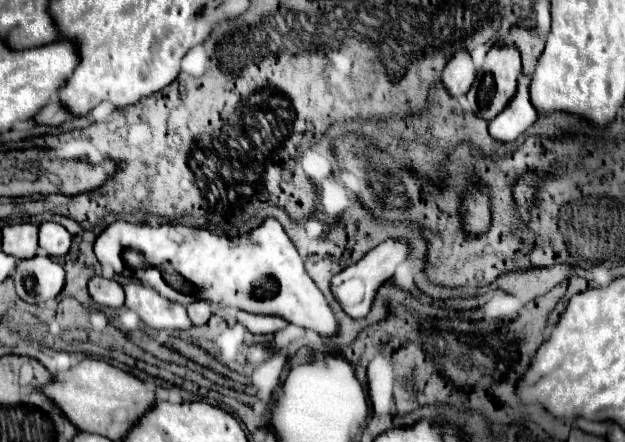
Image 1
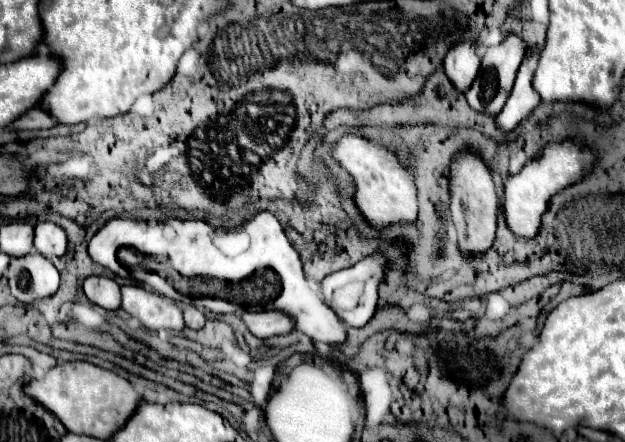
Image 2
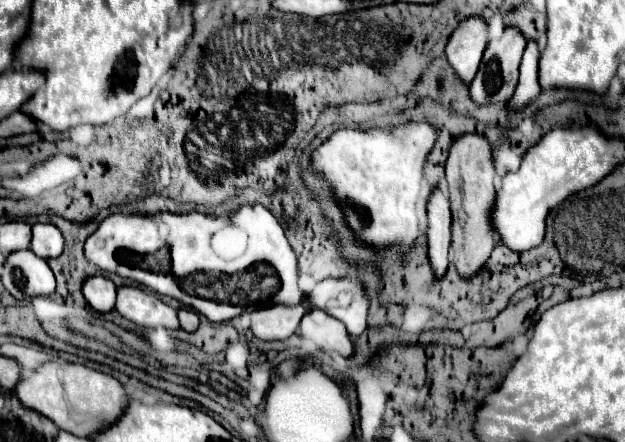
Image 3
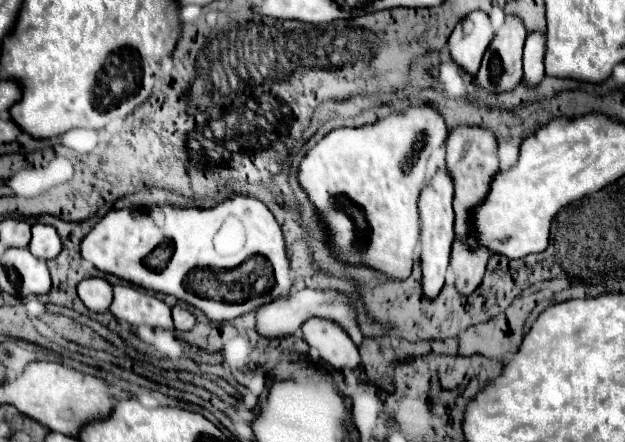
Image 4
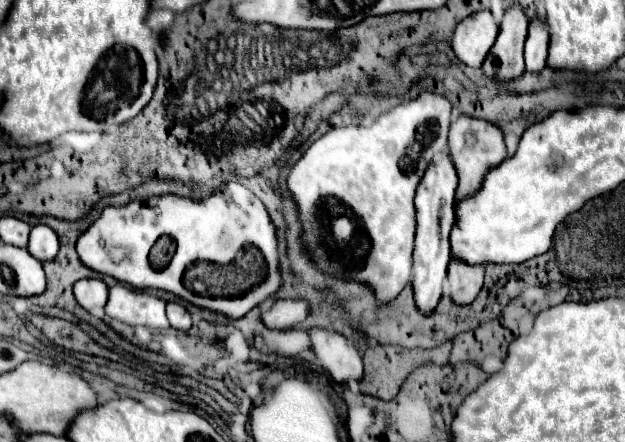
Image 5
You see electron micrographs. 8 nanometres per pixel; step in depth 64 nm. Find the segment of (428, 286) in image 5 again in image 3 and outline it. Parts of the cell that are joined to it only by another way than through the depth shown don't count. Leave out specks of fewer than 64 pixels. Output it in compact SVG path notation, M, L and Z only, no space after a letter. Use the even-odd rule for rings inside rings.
M436 188L428 198L428 248L430 262L438 276L446 272L450 246L450 206L448 196Z

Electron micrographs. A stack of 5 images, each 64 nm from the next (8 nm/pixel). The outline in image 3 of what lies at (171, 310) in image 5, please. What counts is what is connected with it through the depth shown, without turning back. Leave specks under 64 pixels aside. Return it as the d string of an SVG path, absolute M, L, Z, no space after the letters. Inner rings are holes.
M180 308L178 316L180 316L180 326L182 326L182 330L186 330L186 332L196 332L196 330L198 330L198 326L200 326L200 316L198 316L194 310L190 310L190 308Z

